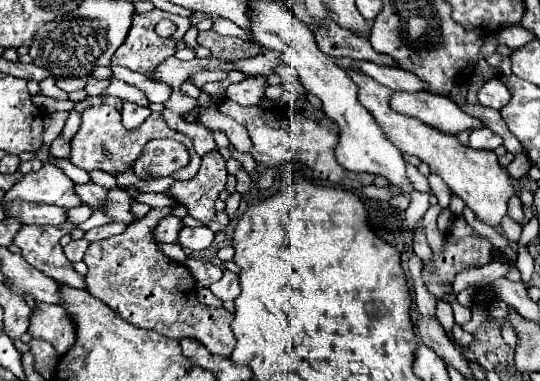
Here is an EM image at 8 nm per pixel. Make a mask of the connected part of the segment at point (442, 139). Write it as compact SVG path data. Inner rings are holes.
M347 69L347 73L353 77L353 81L357 81L361 105L365 105L369 113L373 113L375 121L381 125L381 129L385 129L389 141L393 141L393 145L397 145L397 149L401 149L403 153L415 155L423 163L427 163L431 167L431 173L439 175L447 183L447 187L465 201L465 205L477 215L479 221L499 227L503 215L507 215L507 199L515 193L515 189L511 185L513 179L509 177L509 173L497 163L497 155L493 151L477 151L461 145L457 135L441 133L425 125L423 121L393 111L389 105L389 97L393 95L393 91L389 87L377 83L357 69Z

